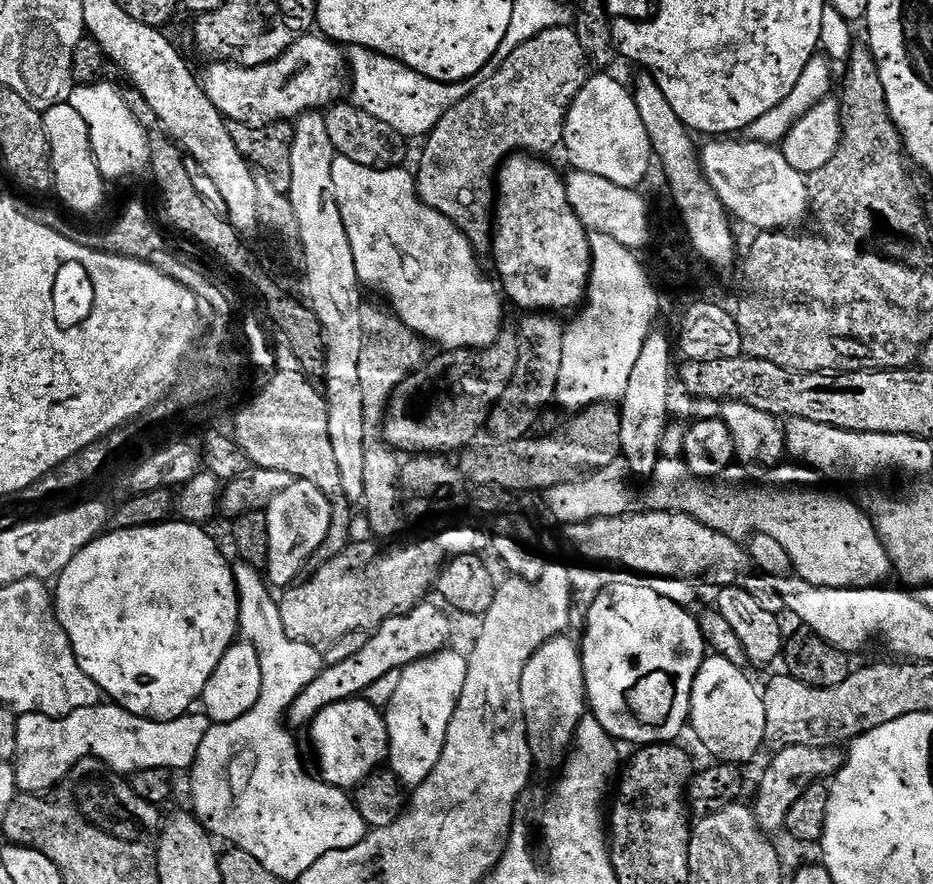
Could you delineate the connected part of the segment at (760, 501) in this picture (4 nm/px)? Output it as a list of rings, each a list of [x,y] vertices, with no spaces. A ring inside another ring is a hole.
[[[662,458],[656,463],[656,485],[652,488],[651,507],[662,512],[684,512],[698,522],[710,526],[710,530],[718,530],[741,542],[756,534],[770,534],[770,538],[778,538],[778,542],[786,549],[786,554],[790,554],[791,571],[799,579],[810,582],[810,586],[871,588],[883,585],[887,581],[884,579],[893,575],[891,556],[883,544],[883,538],[876,532],[872,518],[863,507],[851,504],[844,496],[835,496],[832,492],[812,488],[818,476],[808,466],[784,462],[769,472],[772,473],[769,474],[768,480],[776,488],[715,488],[712,485],[715,483],[705,482],[700,478],[688,480],[690,469],[683,459]]]

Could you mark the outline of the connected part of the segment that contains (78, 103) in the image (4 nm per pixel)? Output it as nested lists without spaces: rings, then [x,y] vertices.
[[[109,82],[82,84],[72,89],[71,103],[74,110],[86,122],[92,153],[98,162],[98,170],[105,181],[124,180],[127,176],[136,176],[139,172],[147,173],[151,162],[148,136],[139,120],[134,118],[130,106],[124,100],[125,93]]]

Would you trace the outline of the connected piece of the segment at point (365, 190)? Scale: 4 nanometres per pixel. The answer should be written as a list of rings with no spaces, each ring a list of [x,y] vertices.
[[[337,156],[334,162],[334,198],[350,238],[350,250],[354,250],[354,266],[361,285],[377,288],[389,300],[387,303],[400,323],[425,341],[441,344],[441,349],[489,348],[505,327],[505,297],[495,279],[484,277],[476,261],[478,253],[466,234],[462,234],[446,214],[438,214],[438,210],[420,201],[416,177],[406,169],[404,166],[367,168],[350,162],[345,156]]]

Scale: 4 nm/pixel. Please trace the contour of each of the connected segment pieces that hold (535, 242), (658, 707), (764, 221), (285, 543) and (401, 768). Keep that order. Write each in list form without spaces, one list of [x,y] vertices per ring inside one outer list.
[[[513,154],[500,165],[496,181],[494,227],[490,256],[496,259],[499,287],[509,301],[528,312],[561,314],[567,308],[576,310],[585,299],[588,276],[591,274],[592,254],[589,231],[574,214],[566,194],[565,177],[548,165],[547,159],[531,154]]]
[[[603,588],[591,599],[580,654],[584,663],[584,694],[591,715],[615,741],[625,740],[637,746],[676,742],[679,732],[689,723],[691,691],[706,657],[699,619],[689,609],[670,602],[670,598],[654,594],[654,590]]]
[[[712,138],[705,144],[699,149],[704,177],[737,221],[755,230],[788,230],[809,215],[805,173],[794,170],[777,145],[747,138]]]
[[[293,479],[292,484],[286,486],[282,494],[278,494],[278,498],[269,502],[266,515],[270,534],[266,580],[273,589],[287,590],[301,579],[302,573],[308,567],[310,554],[314,554],[314,550],[322,546],[326,534],[332,528],[330,502],[326,494],[318,490],[318,486],[305,480]]]
[[[440,651],[403,669],[402,683],[384,712],[388,731],[386,760],[401,785],[415,786],[424,781],[442,754],[446,730],[450,726],[450,718],[454,718],[454,706],[458,706],[458,698],[462,698],[468,669],[467,655],[463,651],[450,651]]]

